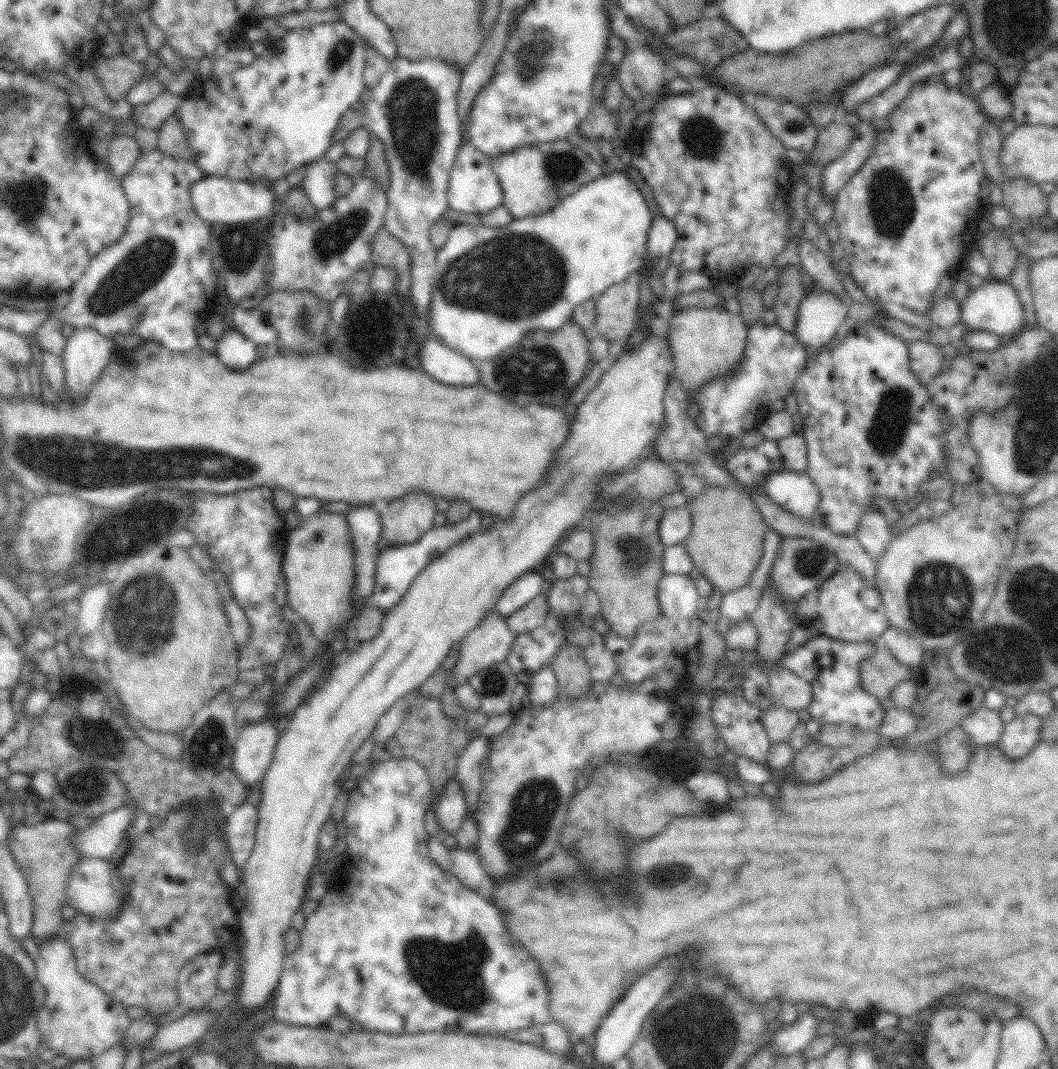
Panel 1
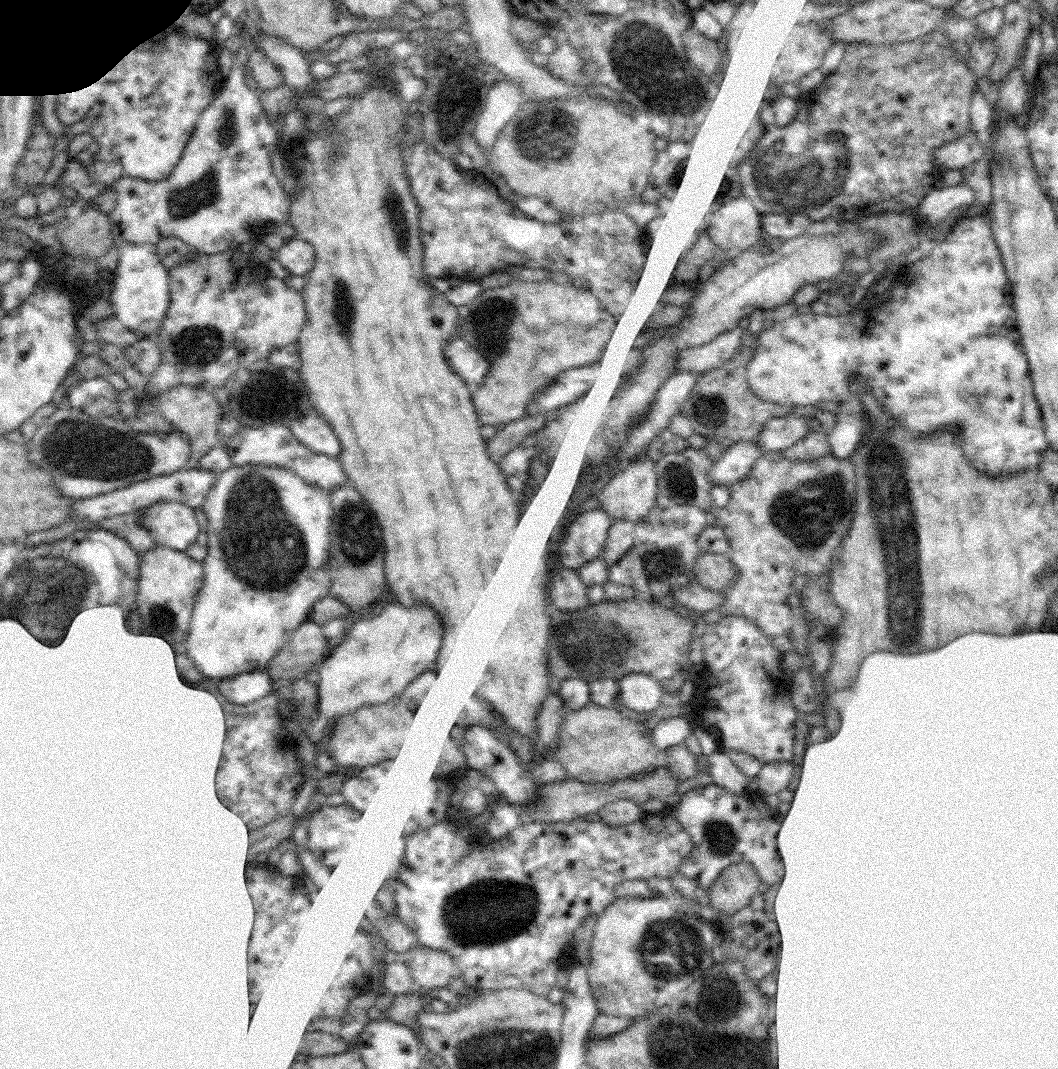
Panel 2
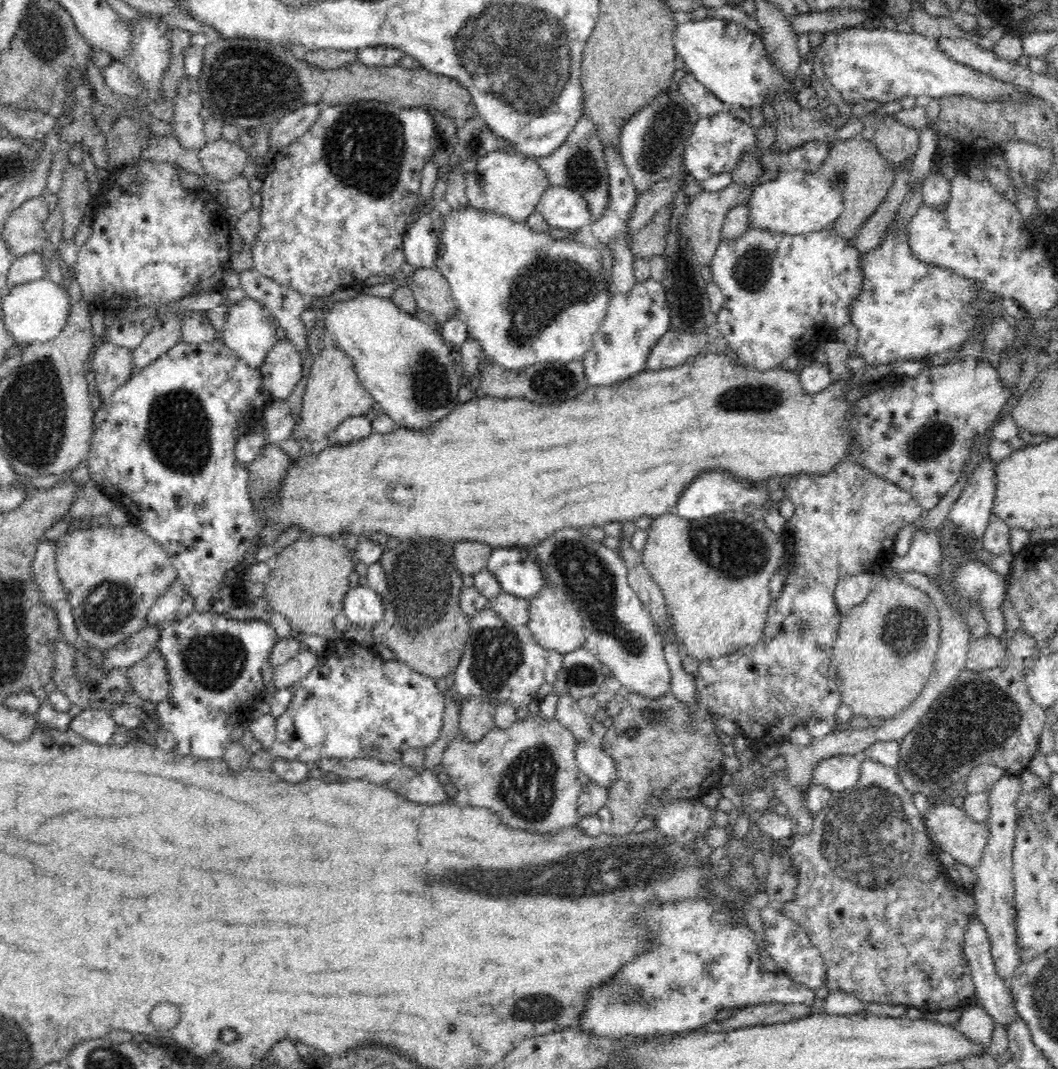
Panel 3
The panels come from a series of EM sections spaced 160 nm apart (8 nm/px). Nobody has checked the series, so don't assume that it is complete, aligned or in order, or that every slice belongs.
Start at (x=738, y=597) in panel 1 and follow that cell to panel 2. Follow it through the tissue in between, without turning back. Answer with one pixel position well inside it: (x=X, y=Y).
(x=671, y=732)

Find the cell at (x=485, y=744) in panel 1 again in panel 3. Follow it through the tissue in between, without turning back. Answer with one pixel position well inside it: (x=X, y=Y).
(x=567, y=712)

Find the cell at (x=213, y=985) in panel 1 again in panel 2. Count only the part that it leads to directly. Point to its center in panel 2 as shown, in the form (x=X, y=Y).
(x=956, y=156)

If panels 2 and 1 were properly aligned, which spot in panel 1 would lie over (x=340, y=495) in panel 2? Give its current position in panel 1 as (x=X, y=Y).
(x=475, y=368)

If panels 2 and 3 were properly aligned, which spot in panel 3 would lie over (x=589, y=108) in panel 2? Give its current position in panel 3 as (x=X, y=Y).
(x=931, y=668)

